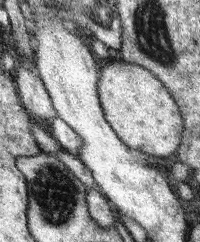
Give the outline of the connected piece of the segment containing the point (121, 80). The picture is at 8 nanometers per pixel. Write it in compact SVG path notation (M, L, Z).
M115 59L101 70L100 92L106 119L117 135L131 148L156 157L172 155L184 138L180 106L168 88L145 67Z

